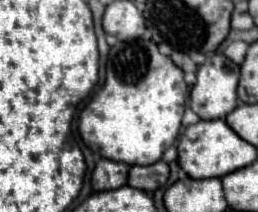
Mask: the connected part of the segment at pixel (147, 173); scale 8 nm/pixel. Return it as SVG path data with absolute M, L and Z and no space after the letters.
M158 160L156 164L150 166L132 166L128 184L146 192L154 192L156 188L164 186L170 176L170 168L164 160Z

